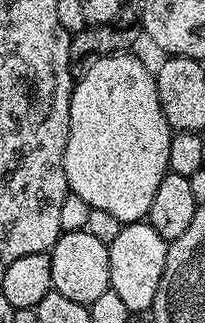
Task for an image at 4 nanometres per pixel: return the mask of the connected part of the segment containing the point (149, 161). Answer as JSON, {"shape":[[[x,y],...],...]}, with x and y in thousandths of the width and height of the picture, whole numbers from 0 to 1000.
{"shape":[[[605,158],[449,186],[420,226],[361,254],[337,344],[337,443],[317,455],[332,588],[395,604],[444,647],[532,653],[532,666],[605,690],[702,681],[727,641],[746,641],[766,576],[824,533],[824,443],[844,421],[839,393],[785,344],[751,223],[639,170]]]}

